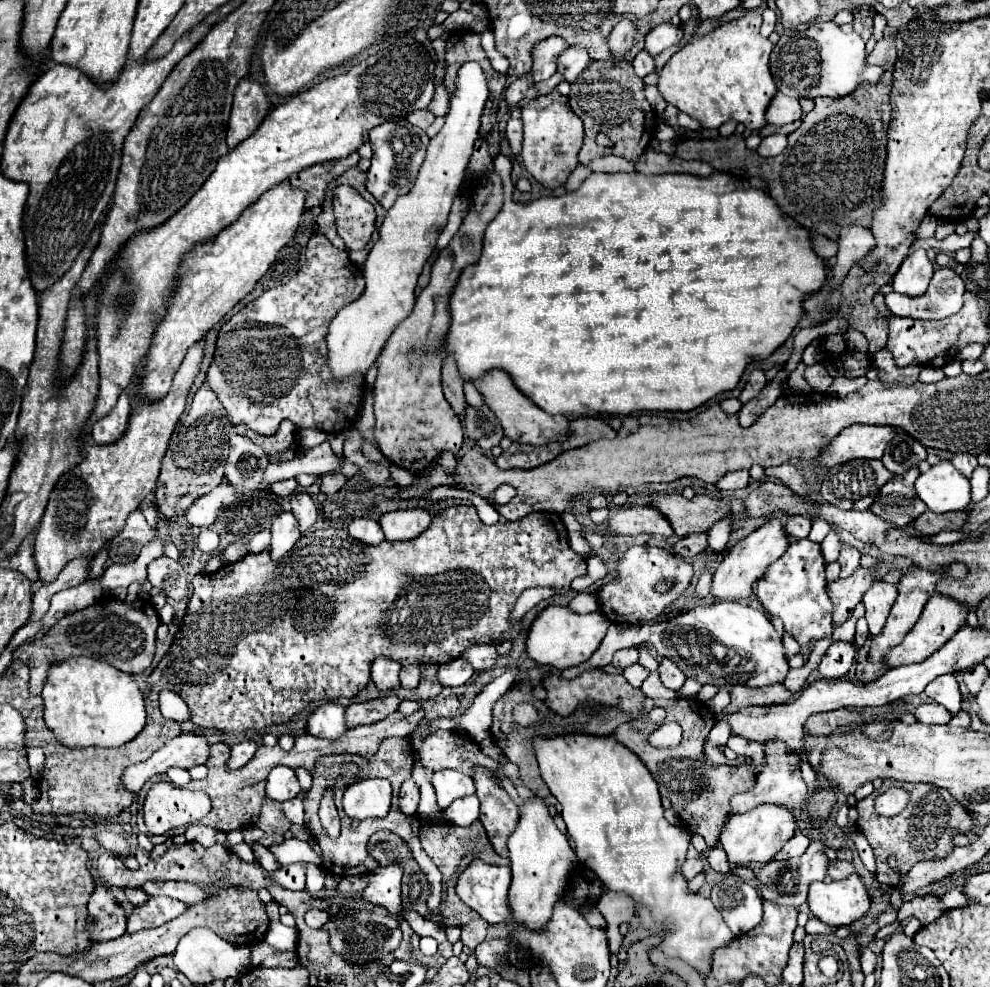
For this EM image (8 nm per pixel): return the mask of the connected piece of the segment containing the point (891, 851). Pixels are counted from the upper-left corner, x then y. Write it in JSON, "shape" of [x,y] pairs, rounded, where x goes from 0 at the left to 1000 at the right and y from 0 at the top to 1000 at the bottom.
{"shape":[[[899,789],[893,790],[890,799],[883,800],[876,810],[866,814],[866,822],[868,822],[866,838],[872,842],[872,846],[876,848],[878,856],[884,864],[884,872],[886,872],[884,889],[890,897],[896,897],[896,899],[906,899],[906,895],[908,895],[908,887],[904,887],[902,880],[896,876],[898,866],[904,866],[910,882],[918,884],[920,878],[928,872],[951,870],[951,866],[959,866],[959,862],[963,862],[963,858],[965,858],[963,850],[961,850],[963,842],[977,846],[983,840],[981,826],[959,805],[959,801],[938,795],[938,793],[910,793],[910,797],[914,801],[918,801],[918,807],[920,807],[916,818],[904,828],[888,826],[882,816],[884,807],[890,805],[901,793]]]}

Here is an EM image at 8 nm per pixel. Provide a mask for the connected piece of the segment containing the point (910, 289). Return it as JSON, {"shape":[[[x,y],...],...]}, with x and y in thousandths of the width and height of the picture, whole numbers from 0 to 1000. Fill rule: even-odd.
{"shape":[[[934,252],[918,258],[902,281],[902,295],[918,301],[932,299],[942,281],[942,264],[936,260]]]}

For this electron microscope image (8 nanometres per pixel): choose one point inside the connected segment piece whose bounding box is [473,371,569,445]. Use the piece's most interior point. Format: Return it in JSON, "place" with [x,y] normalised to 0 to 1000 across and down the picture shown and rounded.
{"place":[527,426]}

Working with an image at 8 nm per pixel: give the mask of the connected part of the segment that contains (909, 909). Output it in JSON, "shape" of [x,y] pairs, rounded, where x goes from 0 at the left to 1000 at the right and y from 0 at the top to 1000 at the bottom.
{"shape":[[[934,907],[934,909],[924,909],[920,913],[914,913],[908,923],[906,923],[906,935],[918,931],[918,929],[926,929],[930,933],[930,937],[938,937],[944,931],[948,931],[948,927],[953,925],[953,915],[948,915],[946,909],[942,907]]]}

